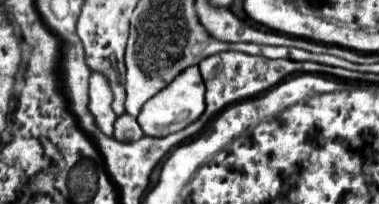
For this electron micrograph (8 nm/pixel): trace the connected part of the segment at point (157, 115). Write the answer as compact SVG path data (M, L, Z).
M198 66L186 68L184 72L180 72L180 76L176 76L176 80L172 84L168 84L168 88L164 88L164 92L158 92L156 96L152 96L152 100L148 100L148 104L144 104L144 108L138 114L138 124L142 126L146 136L166 136L166 134L174 134L182 128L186 128L188 124L196 122L198 116L202 116L202 112L206 110L206 100L204 100L204 80L200 74Z

